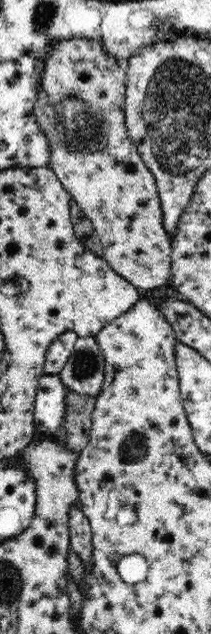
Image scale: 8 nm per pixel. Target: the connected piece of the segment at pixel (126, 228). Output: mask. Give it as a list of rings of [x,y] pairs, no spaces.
[[[54,39],[54,43],[50,43],[48,53],[48,57],[44,59],[41,89],[36,104],[34,104],[36,123],[40,125],[41,131],[44,131],[47,141],[50,142],[50,157],[48,157],[47,165],[58,176],[58,181],[62,182],[64,190],[71,196],[78,209],[86,215],[86,219],[90,220],[91,225],[94,226],[94,233],[98,234],[99,242],[104,247],[101,257],[111,265],[113,270],[144,294],[156,289],[164,289],[166,281],[170,279],[171,239],[163,223],[163,213],[155,177],[143,162],[125,127],[126,68],[113,57],[110,57],[110,53],[105,51],[104,43],[101,43],[100,39]]]

